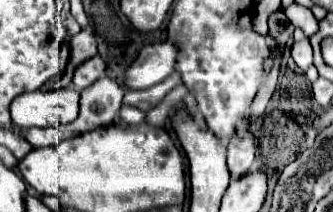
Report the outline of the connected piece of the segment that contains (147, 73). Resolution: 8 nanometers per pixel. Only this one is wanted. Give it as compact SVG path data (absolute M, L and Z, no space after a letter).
M168 38L146 44L138 52L136 60L126 66L124 78L122 78L124 88L144 90L162 82L166 76L174 72L176 58L178 58L178 46Z

